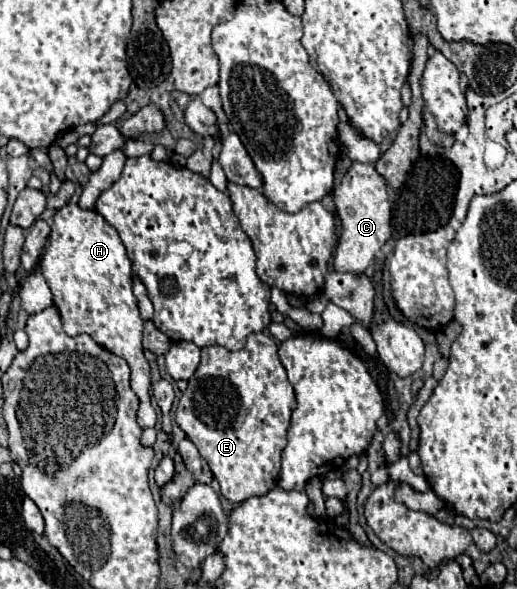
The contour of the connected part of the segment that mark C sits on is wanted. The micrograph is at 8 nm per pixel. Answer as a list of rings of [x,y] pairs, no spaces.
[[[352,163],[332,197],[342,223],[342,233],[334,253],[334,271],[364,273],[376,253],[390,239],[390,195],[386,179],[370,163]]]

